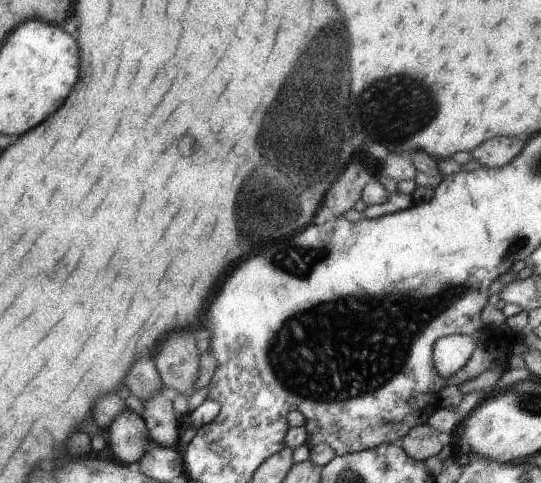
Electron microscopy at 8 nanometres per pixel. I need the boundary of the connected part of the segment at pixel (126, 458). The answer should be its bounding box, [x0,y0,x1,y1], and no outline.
[108,409,152,467]

